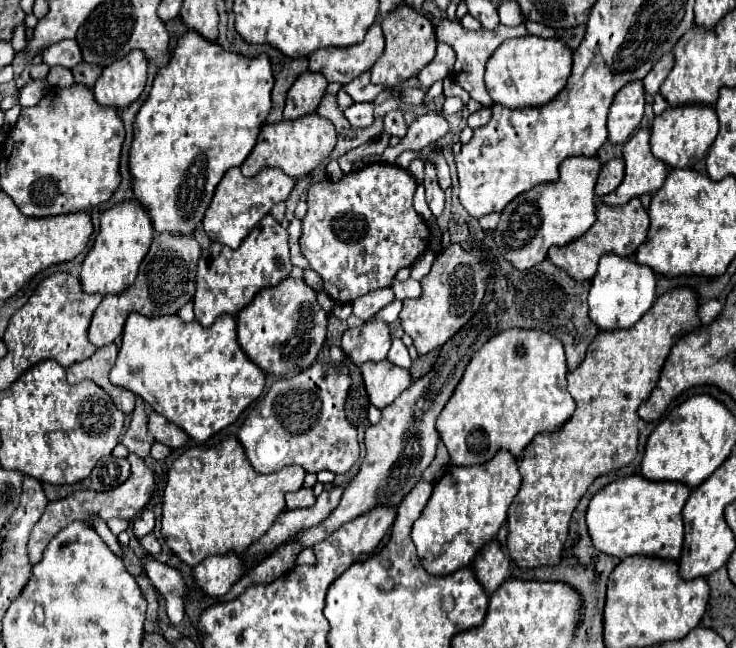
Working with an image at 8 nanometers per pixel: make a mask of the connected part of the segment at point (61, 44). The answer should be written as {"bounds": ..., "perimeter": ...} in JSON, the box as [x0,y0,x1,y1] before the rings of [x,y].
{"bounds":[43,39,83,69],"perimeter":[[[71,39],[71,41],[57,41],[57,45],[49,45],[49,49],[43,51],[43,61],[51,67],[61,65],[61,67],[73,69],[83,59],[81,59],[81,51],[77,43]]]}

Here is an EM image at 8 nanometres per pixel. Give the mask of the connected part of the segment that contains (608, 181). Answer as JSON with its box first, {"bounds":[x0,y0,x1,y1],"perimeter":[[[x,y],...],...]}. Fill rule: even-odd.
{"bounds":[595,159,625,197],"perimeter":[[[611,159],[609,163],[605,163],[601,167],[601,173],[599,173],[599,179],[597,179],[597,185],[595,185],[595,193],[599,197],[615,191],[621,181],[625,177],[625,163],[623,159]]]}

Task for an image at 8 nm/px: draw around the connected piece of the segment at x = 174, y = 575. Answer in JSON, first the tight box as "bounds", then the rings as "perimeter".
{"bounds":[141,559,189,625],"perimeter":[[[147,559],[141,567],[143,567],[143,573],[155,585],[155,589],[165,597],[167,615],[169,615],[171,625],[177,625],[183,619],[183,599],[189,593],[181,573],[155,559]]]}

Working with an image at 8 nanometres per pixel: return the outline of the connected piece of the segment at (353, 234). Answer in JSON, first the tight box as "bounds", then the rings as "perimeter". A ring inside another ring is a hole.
{"bounds":[299,163,429,303],"perimeter":[[[387,163],[367,165],[351,171],[341,181],[321,181],[309,187],[307,193],[307,215],[303,219],[303,235],[299,239],[301,253],[311,269],[323,279],[323,287],[335,303],[353,303],[357,297],[389,287],[395,273],[403,267],[411,267],[419,255],[425,253],[429,243],[429,227],[413,209],[415,177]]]}

